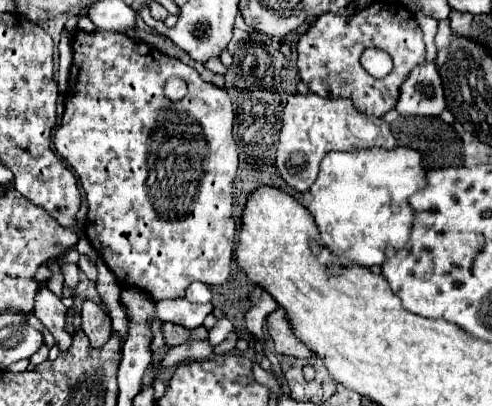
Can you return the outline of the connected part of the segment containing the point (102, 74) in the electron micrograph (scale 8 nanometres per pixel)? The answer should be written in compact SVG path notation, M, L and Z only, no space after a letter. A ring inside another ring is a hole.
M96 29L92 33L78 31L74 35L72 47L74 47L74 61L72 61L72 69L70 69L70 87L66 93L66 109L64 109L60 127L54 133L54 145L56 145L56 151L76 171L76 175L80 177L80 183L86 191L90 209L88 209L88 219L86 219L84 229L86 229L88 241L92 243L96 253L100 253L100 257L104 257L106 265L116 273L120 285L140 287L140 289L148 291L152 295L152 299L156 299L156 301L182 297L186 287L192 281L202 281L206 285L226 283L230 277L230 263L232 263L234 239L236 239L236 233L234 233L236 223L234 223L234 215L232 215L232 181L234 181L236 169L238 169L238 143L232 135L236 115L232 111L232 101L228 97L228 91L202 81L198 71L194 67L182 63L180 59L164 55L156 47L150 47L142 41L136 43L134 39L130 39L122 33L110 33L110 31L100 31L100 29ZM170 77L180 77L186 81L188 93L184 99L170 101L164 95L164 87Z

